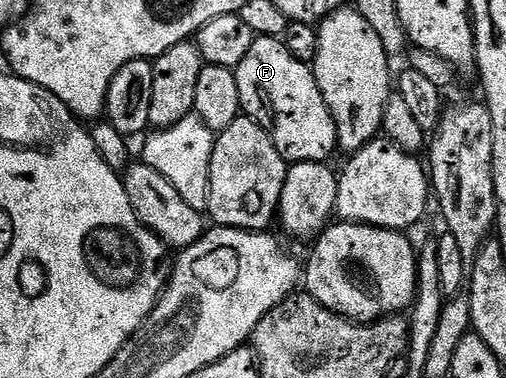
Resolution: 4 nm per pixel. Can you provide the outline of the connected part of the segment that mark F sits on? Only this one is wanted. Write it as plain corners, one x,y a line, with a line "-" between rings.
255,37
252,48
248,48
248,56
240,60
234,75
236,85
240,88
242,114
247,118
253,118
270,133
275,148
282,153
287,163
326,162
329,154
338,150
338,133
334,117
316,84
313,69
307,63
296,60
296,56
288,52
281,38

